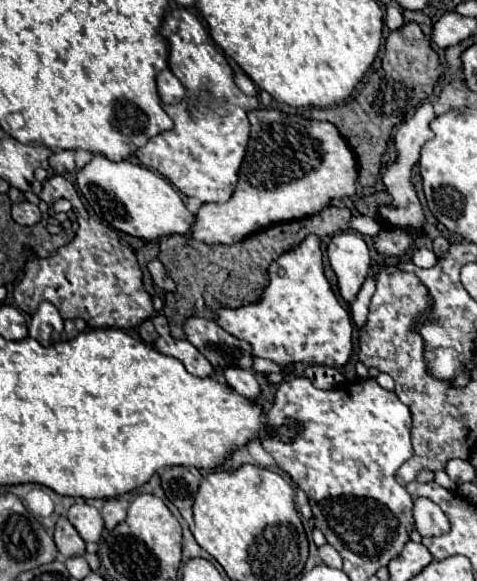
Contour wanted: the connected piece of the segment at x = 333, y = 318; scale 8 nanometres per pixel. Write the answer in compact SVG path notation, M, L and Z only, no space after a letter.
M308 235L296 249L284 253L274 261L268 269L272 273L272 283L264 291L264 299L256 305L246 305L236 311L224 311L218 309L216 323L234 335L236 339L244 339L250 343L252 353L256 357L270 359L282 367L282 373L286 367L294 363L306 363L306 365L330 365L330 367L342 367L350 353L352 353L352 323L348 311L338 303L336 295L330 289L330 283L324 275L324 263L322 263L322 249L320 249L320 237Z

